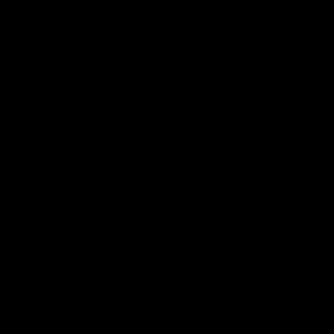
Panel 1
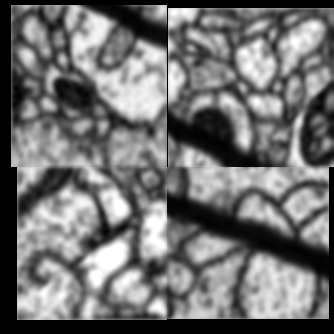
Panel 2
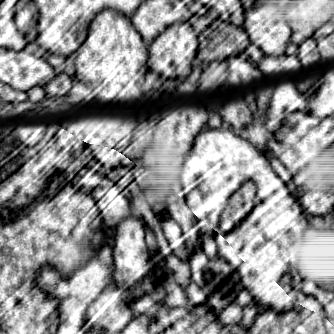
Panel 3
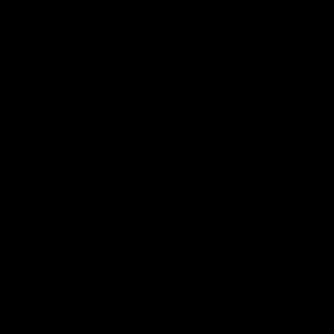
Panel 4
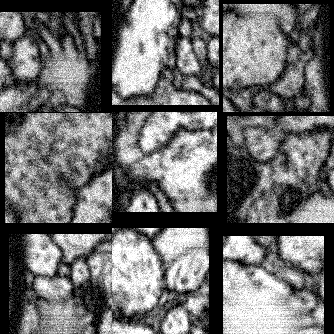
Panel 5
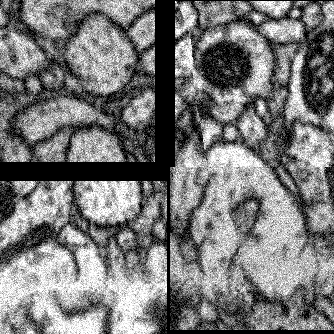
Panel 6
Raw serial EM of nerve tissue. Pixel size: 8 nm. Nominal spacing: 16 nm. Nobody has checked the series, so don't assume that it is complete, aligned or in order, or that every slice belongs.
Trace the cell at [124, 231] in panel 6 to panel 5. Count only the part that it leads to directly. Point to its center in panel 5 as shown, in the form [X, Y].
[268, 103]

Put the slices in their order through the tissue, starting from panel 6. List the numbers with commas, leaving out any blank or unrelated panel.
6, 2, 3, 5

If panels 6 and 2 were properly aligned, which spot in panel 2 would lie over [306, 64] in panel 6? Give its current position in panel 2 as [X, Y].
[306, 125]

